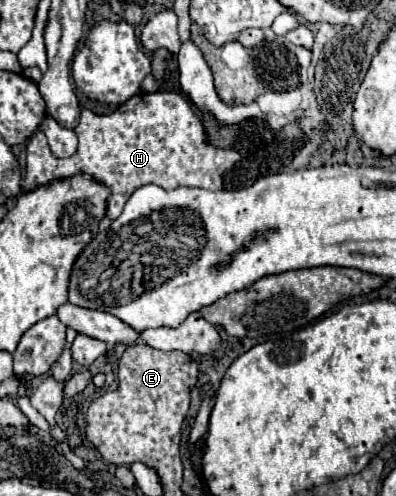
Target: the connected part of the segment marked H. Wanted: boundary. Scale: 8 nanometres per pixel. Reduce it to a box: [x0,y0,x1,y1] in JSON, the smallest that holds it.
[19,93,241,219]

